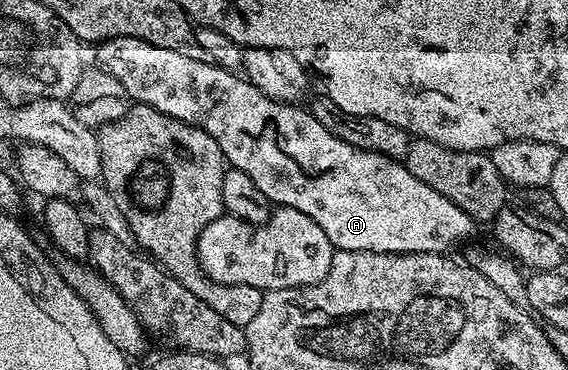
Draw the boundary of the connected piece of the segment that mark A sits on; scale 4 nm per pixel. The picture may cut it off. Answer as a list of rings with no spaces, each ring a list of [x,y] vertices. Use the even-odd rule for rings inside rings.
[[[138,38],[103,40],[95,51],[97,51],[97,64],[118,79],[133,102],[141,106],[155,108],[168,117],[178,119],[181,123],[190,123],[193,127],[199,127],[201,131],[208,133],[208,137],[212,137],[212,141],[216,141],[216,145],[220,145],[222,157],[231,168],[243,170],[249,177],[252,177],[252,181],[255,182],[257,188],[260,189],[261,193],[264,193],[264,197],[271,204],[283,204],[283,206],[292,209],[300,209],[302,213],[308,213],[308,217],[312,217],[312,221],[316,221],[316,225],[320,225],[320,229],[324,229],[324,233],[328,233],[328,241],[332,241],[332,245],[337,250],[371,251],[372,253],[424,253],[425,251],[446,253],[451,250],[449,247],[454,247],[457,243],[463,242],[462,244],[465,244],[467,242],[465,239],[476,230],[474,220],[470,219],[456,205],[452,205],[452,201],[448,201],[448,197],[440,197],[440,193],[436,193],[436,189],[428,189],[428,185],[416,181],[416,177],[412,177],[412,173],[408,173],[405,162],[390,159],[388,155],[366,152],[364,149],[348,145],[347,141],[342,141],[340,137],[333,136],[324,125],[320,125],[320,121],[305,106],[281,103],[272,97],[266,97],[264,93],[260,93],[260,89],[256,89],[256,85],[252,85],[249,79],[241,74],[226,71],[214,63],[192,60],[184,57],[184,53],[172,53],[172,49],[162,49],[159,46],[148,45],[147,42],[142,42]]]

